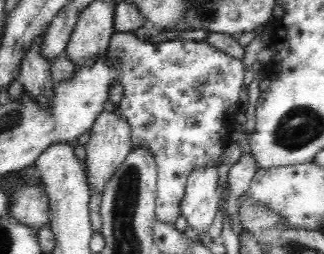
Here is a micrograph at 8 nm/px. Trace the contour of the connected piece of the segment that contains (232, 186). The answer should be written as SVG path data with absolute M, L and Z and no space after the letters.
M251 153L241 155L241 160L231 166L227 182L229 185L228 205L231 218L231 227L241 225L241 204L240 198L249 189L250 183L257 172L257 165L251 159Z

